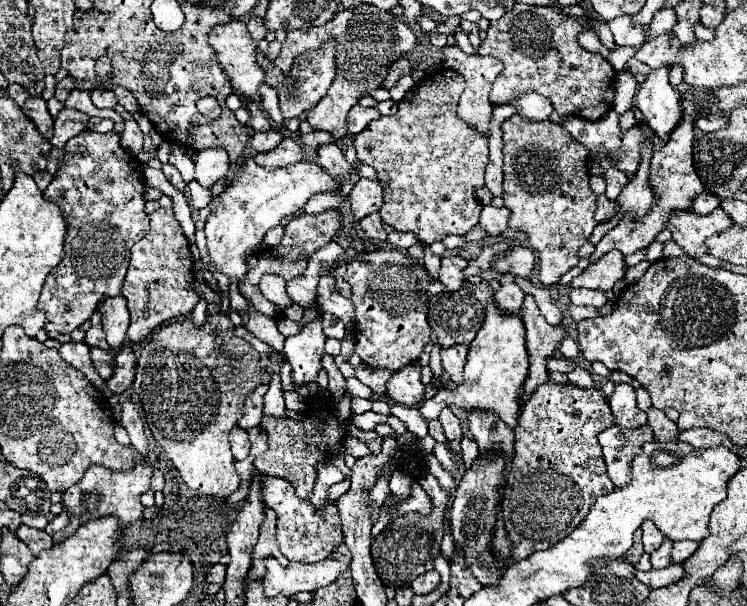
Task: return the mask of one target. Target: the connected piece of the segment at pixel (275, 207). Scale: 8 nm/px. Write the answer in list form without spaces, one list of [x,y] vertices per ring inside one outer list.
[[[248,158],[244,166],[238,168],[234,180],[230,186],[210,202],[212,214],[206,220],[204,232],[208,238],[208,252],[210,252],[210,264],[212,264],[212,274],[218,280],[220,286],[220,308],[226,312],[230,306],[228,300],[228,286],[230,278],[236,276],[238,280],[246,276],[246,256],[250,250],[260,246],[264,240],[264,234],[278,226],[282,218],[292,216],[294,212],[302,210],[306,200],[314,194],[338,190],[338,182],[320,166],[312,162],[296,162],[286,168],[274,168],[266,170],[254,162],[254,158]]]

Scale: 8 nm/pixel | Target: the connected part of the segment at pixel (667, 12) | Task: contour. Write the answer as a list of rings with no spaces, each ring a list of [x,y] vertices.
[[[664,8],[662,12],[654,14],[654,18],[652,18],[652,22],[650,22],[650,32],[646,34],[646,40],[644,40],[644,42],[648,42],[650,38],[654,38],[656,34],[666,34],[666,32],[670,32],[670,30],[674,28],[674,24],[676,24],[675,10],[672,10],[672,8]]]

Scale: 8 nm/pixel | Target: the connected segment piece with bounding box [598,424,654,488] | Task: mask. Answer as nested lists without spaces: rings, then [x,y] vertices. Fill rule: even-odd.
[[[612,424],[604,428],[604,432],[600,432],[598,440],[604,450],[608,478],[612,480],[614,488],[624,488],[624,484],[628,484],[630,480],[630,464],[634,456],[642,452],[642,446],[646,442],[654,440],[654,434],[648,426],[624,430],[618,428],[618,424]]]

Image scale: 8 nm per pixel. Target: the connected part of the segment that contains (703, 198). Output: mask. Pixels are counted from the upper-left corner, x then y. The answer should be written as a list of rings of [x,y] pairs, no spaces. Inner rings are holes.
[[[704,190],[698,198],[696,198],[696,202],[694,202],[694,212],[698,212],[698,214],[710,214],[714,208],[718,208],[720,206],[720,200],[716,200],[708,190]]]

